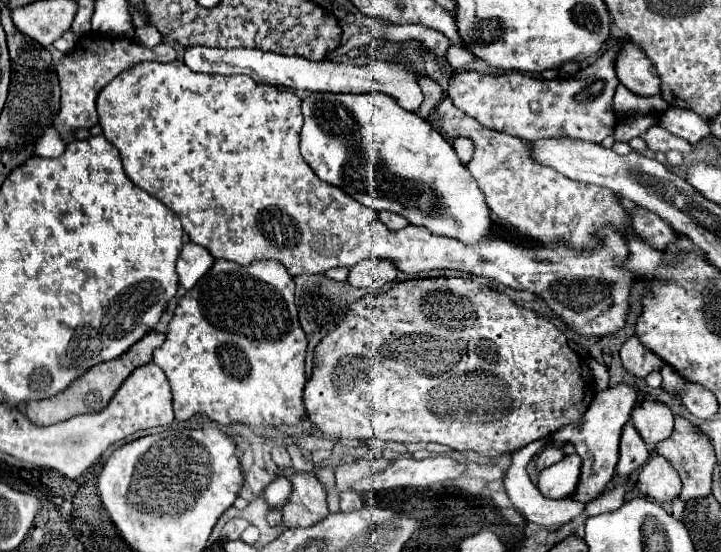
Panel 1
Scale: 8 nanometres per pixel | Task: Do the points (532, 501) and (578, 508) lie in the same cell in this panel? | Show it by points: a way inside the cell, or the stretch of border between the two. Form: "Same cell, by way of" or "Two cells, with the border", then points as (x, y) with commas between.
Same cell, by way of (555, 509)

